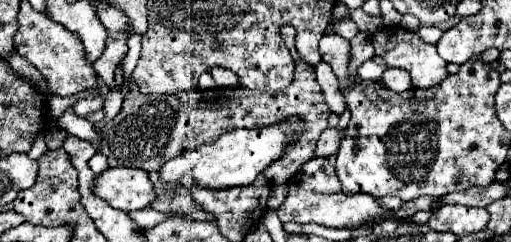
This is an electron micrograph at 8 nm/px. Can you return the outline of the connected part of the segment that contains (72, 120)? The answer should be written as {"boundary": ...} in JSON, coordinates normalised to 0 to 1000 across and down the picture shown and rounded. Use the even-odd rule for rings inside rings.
{"boundary":[[[139,442],[112,492],[112,517],[115,517],[119,533],[127,533],[131,550],[139,550],[139,558],[151,558],[151,566],[159,566],[159,574],[178,583],[186,607],[194,599],[194,541],[186,533],[186,517],[182,517],[178,500],[170,500],[170,492],[151,483],[151,475],[139,459]]]}

